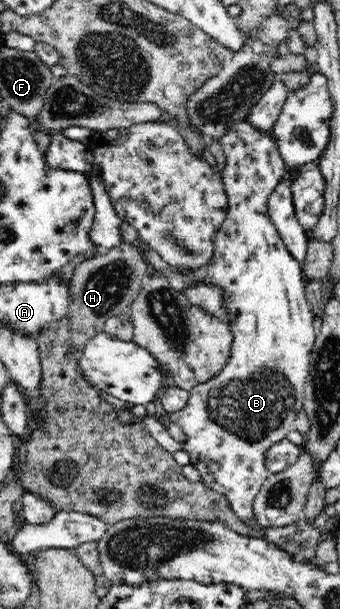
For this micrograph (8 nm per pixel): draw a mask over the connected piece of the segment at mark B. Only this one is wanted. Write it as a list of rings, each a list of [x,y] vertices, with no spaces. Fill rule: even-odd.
[[[237,122],[233,123],[231,127],[225,131],[224,137],[220,140],[222,149],[226,155],[225,169],[223,169],[223,187],[225,194],[227,194],[227,217],[223,223],[220,224],[219,231],[215,233],[215,237],[211,239],[212,241],[212,255],[211,259],[203,265],[203,267],[192,268],[191,271],[185,271],[183,274],[178,272],[173,272],[173,267],[169,266],[168,263],[163,261],[163,258],[153,249],[148,248],[143,251],[146,261],[151,263],[152,267],[160,276],[164,276],[171,282],[171,287],[179,290],[179,293],[184,293],[185,290],[189,289],[191,286],[202,285],[203,282],[211,286],[219,286],[219,289],[223,290],[223,309],[227,310],[228,325],[230,326],[230,331],[233,335],[233,344],[231,347],[231,355],[227,364],[224,365],[223,370],[212,379],[209,379],[206,383],[201,383],[191,387],[189,390],[189,400],[187,406],[180,411],[173,412],[168,414],[170,421],[176,423],[181,427],[181,429],[186,433],[187,439],[184,442],[176,442],[170,435],[167,433],[166,427],[162,422],[158,421],[154,416],[149,416],[148,414],[142,419],[144,427],[147,429],[149,434],[166,450],[170,453],[175,453],[179,450],[185,450],[190,455],[190,463],[200,472],[201,481],[207,485],[207,487],[217,491],[221,495],[225,495],[227,501],[230,503],[230,507],[234,511],[234,514],[242,520],[243,523],[246,523],[249,527],[259,529],[259,522],[255,520],[253,516],[253,501],[255,496],[260,492],[263,483],[269,477],[270,472],[267,470],[266,464],[264,461],[265,453],[267,449],[271,447],[272,444],[281,441],[287,437],[289,431],[294,430],[294,421],[299,414],[299,411],[303,410],[303,401],[304,401],[304,389],[306,387],[306,380],[308,377],[309,367],[310,367],[310,355],[312,353],[316,336],[315,336],[315,327],[313,327],[313,321],[315,319],[313,312],[311,311],[310,303],[307,301],[307,296],[305,292],[304,277],[302,273],[302,265],[298,262],[297,259],[291,255],[290,251],[287,251],[286,244],[283,243],[280,233],[277,231],[277,228],[274,226],[274,223],[271,221],[270,215],[268,214],[268,201],[269,195],[277,187],[279,181],[284,177],[284,172],[287,171],[283,163],[283,156],[279,153],[279,148],[277,148],[276,140],[273,139],[271,130],[259,130],[255,129],[255,126],[251,126],[249,122]]]

